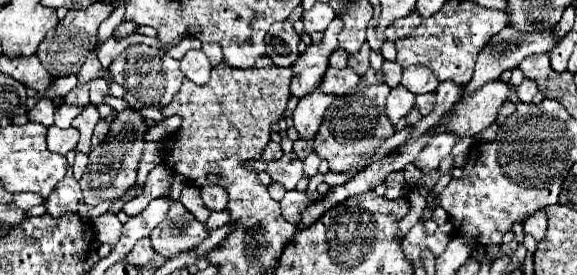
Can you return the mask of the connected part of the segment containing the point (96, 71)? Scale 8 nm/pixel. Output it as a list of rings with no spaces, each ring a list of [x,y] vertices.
[[[96,49],[88,55],[88,59],[86,59],[86,63],[82,65],[82,69],[78,71],[78,83],[88,83],[88,81],[92,81],[92,79],[98,79],[98,77],[104,77],[108,83],[112,83],[114,79],[110,77],[110,73],[108,73],[108,69],[104,69],[100,63],[98,63],[98,59],[96,59]]]

